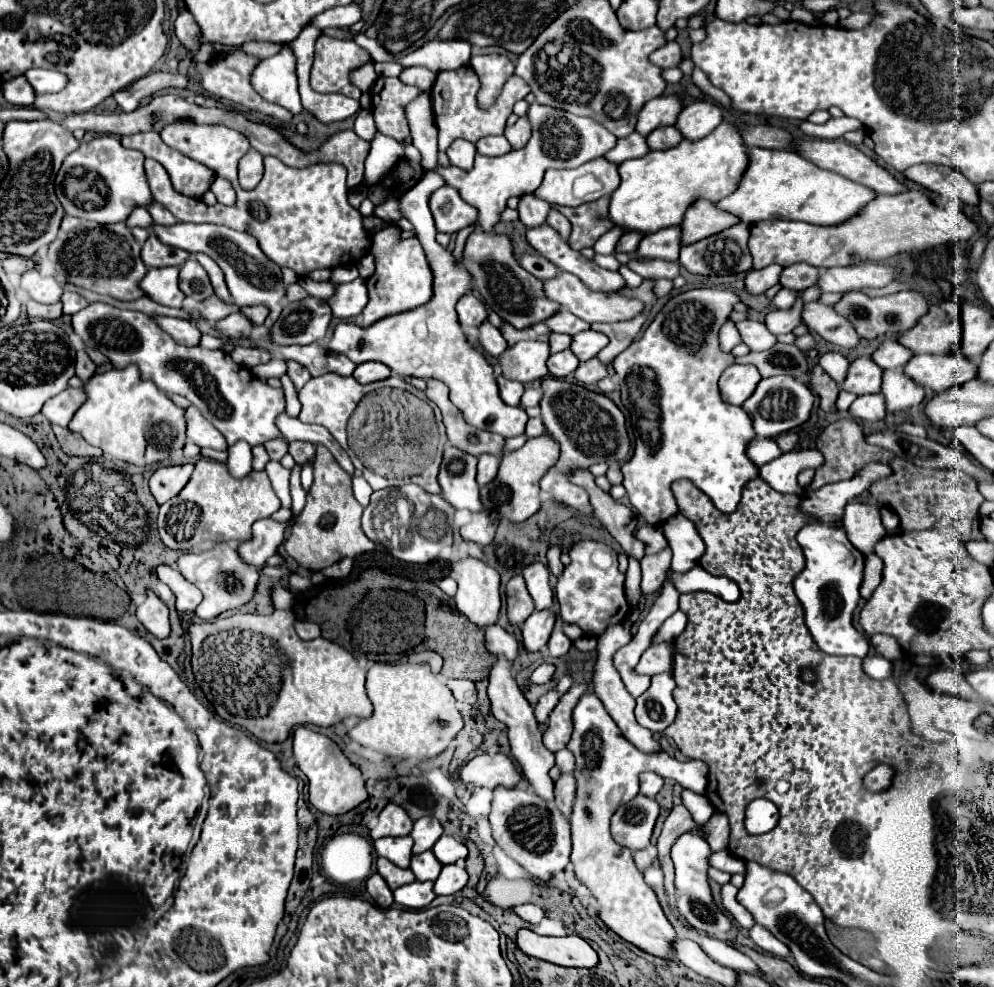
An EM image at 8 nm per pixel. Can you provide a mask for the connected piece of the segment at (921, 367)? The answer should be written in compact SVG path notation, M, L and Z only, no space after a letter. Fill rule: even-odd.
M922 354L904 366L904 374L924 390L940 394L946 388L972 380L976 376L976 364L962 354Z

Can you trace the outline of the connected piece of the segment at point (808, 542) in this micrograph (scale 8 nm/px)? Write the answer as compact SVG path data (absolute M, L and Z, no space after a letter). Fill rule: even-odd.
M868 464L852 480L826 484L818 490L808 490L800 498L800 512L806 516L806 524L796 534L796 540L804 552L806 566L794 578L794 592L804 606L806 626L814 642L828 654L852 654L864 658L868 654L868 640L852 626L852 612L858 604L858 588L864 576L864 556L848 542L846 532L840 528L844 516L844 506L860 496L874 480L890 474L890 468L884 464Z

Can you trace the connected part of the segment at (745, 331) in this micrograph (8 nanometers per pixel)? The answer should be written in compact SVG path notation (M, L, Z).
M742 320L736 324L738 332L740 332L740 338L742 342L750 348L750 350L768 350L776 344L776 336L772 336L768 330L766 330L766 324L760 322L760 320Z

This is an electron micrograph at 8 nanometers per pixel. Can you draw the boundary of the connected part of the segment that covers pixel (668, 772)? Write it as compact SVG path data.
M586 692L576 708L572 710L574 732L568 742L568 750L576 758L576 800L570 814L572 822L572 854L576 878L590 890L592 898L598 904L598 918L622 940L634 944L638 950L652 954L662 960L676 960L672 956L672 940L678 940L676 930L666 920L654 890L644 882L642 872L632 860L632 852L612 840L610 820L614 812L630 802L638 794L638 774L652 770L662 778L676 780L682 788L688 788L696 794L706 792L708 768L704 762L688 760L678 762L666 752L660 756L648 756L634 748L618 730L600 698L594 692Z

